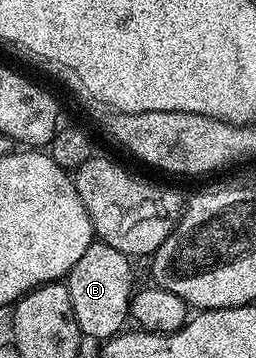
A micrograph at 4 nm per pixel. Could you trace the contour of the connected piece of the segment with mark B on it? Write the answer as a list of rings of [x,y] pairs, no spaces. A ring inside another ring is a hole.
[[[95,241],[88,249],[84,249],[84,257],[80,257],[76,265],[72,265],[68,276],[72,309],[76,313],[78,328],[87,340],[111,339],[127,326],[132,292],[136,287],[130,263],[131,256],[120,253],[120,249],[112,249],[112,245]]]

